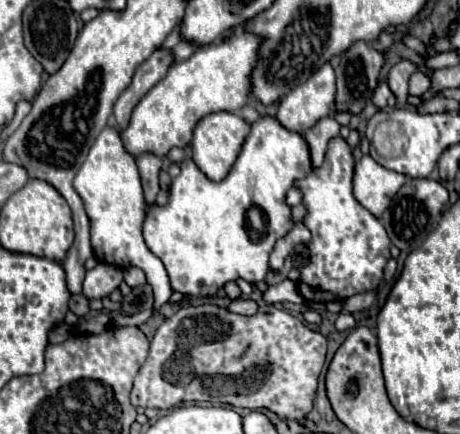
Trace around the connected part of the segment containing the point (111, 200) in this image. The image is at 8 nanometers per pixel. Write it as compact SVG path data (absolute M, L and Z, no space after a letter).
M116 127L102 129L94 145L90 147L86 161L82 163L80 171L74 177L74 189L82 197L86 215L90 219L90 241L96 259L122 269L130 265L144 269L148 283L154 289L154 299L156 299L154 307L160 309L174 291L170 287L170 279L164 269L164 263L146 247L142 239L142 223L146 219L148 205L142 193L136 161L124 149L120 131Z

